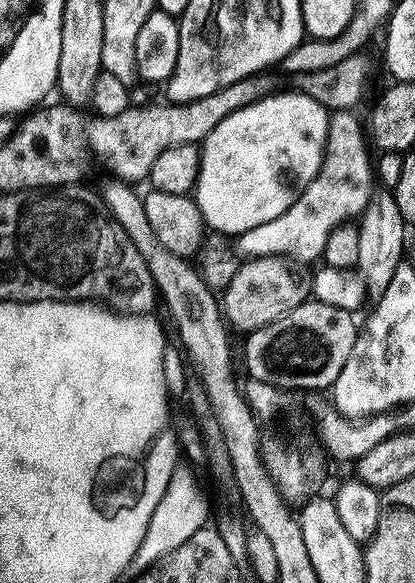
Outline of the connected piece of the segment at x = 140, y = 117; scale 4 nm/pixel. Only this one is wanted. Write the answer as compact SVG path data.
M266 75L246 76L229 86L219 88L200 100L188 104L151 104L148 108L132 106L121 115L110 117L100 126L103 135L103 148L111 152L111 166L118 179L126 182L146 181L153 170L153 162L161 158L165 150L182 144L198 145L229 114L250 104L256 104L268 91Z

